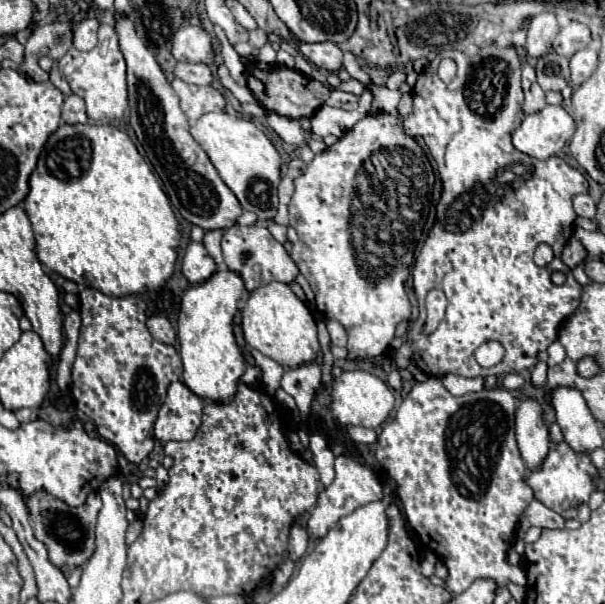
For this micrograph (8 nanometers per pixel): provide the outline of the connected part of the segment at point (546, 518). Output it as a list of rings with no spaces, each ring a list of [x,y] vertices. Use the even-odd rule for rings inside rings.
[[[533,499],[529,503],[529,507],[523,511],[521,519],[517,521],[517,531],[515,531],[515,539],[513,539],[513,549],[523,555],[523,545],[525,545],[525,531],[529,527],[541,527],[541,529],[561,529],[565,527],[565,519],[555,513],[553,509],[545,507],[541,501]]]

